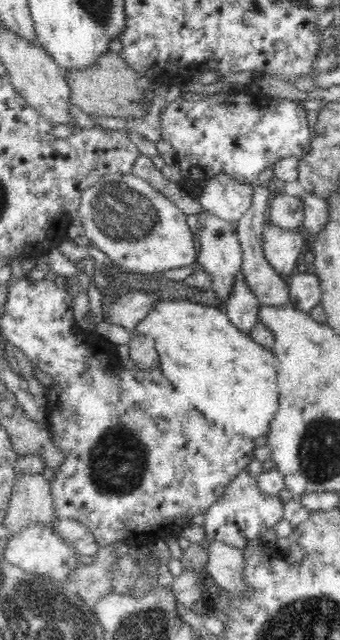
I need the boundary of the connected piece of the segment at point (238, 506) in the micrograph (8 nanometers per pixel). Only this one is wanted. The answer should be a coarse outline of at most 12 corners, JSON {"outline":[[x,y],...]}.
{"outline":[[241,471],[208,509],[212,542],[242,550],[283,519],[284,503]]}

